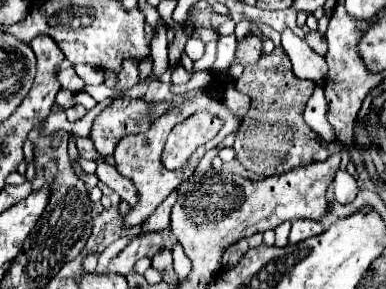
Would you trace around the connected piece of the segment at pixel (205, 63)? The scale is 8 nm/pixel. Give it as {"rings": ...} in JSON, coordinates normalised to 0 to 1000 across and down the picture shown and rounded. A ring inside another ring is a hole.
{"rings":[[[544,142],[531,152],[526,194],[503,215],[503,246],[534,242],[549,235],[560,204],[562,145]]]}

